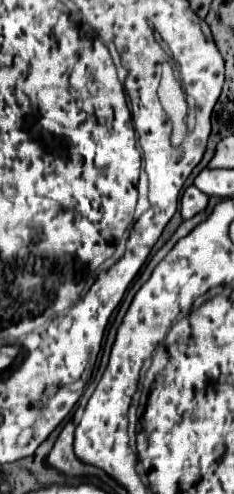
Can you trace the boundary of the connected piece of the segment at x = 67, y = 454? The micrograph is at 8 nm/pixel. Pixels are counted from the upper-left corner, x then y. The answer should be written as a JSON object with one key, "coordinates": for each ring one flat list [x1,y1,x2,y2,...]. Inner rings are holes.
{"coordinates":[[68,421,62,429,62,433,58,435,50,455,48,455,48,463,58,469,60,473,66,473,66,475,72,475,72,477,78,477,78,475,96,475,94,467,88,467,84,463,80,463,74,455,74,449,72,449,72,443,74,443,74,423]]}

